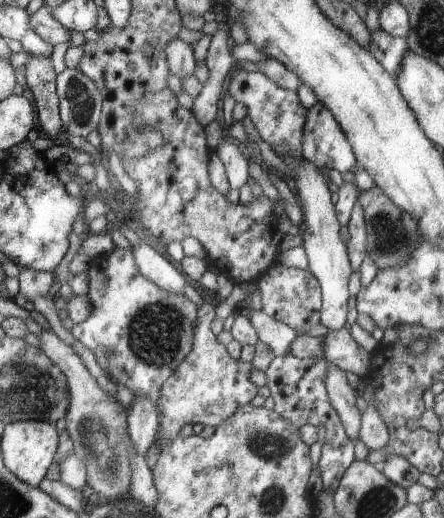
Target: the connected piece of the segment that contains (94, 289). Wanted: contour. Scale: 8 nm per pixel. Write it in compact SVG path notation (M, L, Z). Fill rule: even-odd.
M115 247L107 255L92 257L86 272L92 312L81 323L74 324L70 332L91 349L113 382L156 403L161 384L191 351L197 305L184 293L161 289L148 280L137 269L129 248Z

